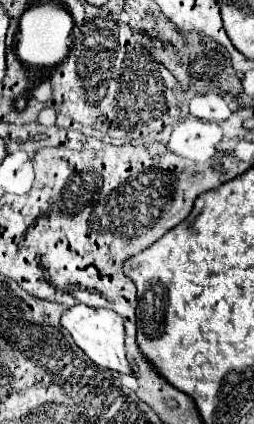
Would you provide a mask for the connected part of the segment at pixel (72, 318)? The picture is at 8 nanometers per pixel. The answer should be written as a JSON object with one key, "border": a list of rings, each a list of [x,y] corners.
{"border":[[[74,305],[68,311],[64,311],[60,323],[62,327],[72,335],[74,343],[100,367],[110,369],[110,371],[120,371],[130,375],[130,365],[126,359],[126,351],[124,351],[124,323],[122,319],[110,309],[102,309],[102,307],[90,307],[90,305]]]}

